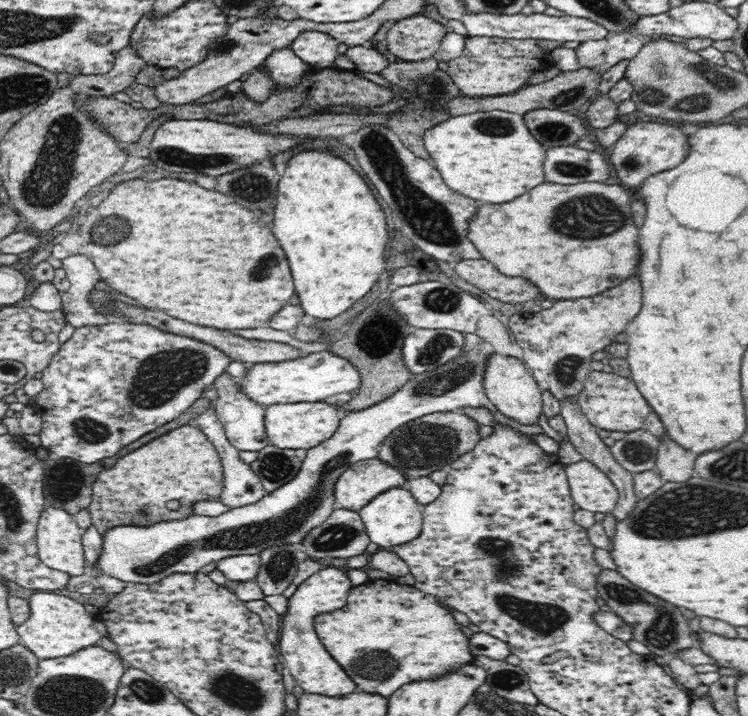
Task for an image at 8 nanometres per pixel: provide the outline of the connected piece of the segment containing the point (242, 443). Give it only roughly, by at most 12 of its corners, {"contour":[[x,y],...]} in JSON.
{"contour":[[227,373],[214,382],[216,417],[230,444],[269,445],[265,408]]}

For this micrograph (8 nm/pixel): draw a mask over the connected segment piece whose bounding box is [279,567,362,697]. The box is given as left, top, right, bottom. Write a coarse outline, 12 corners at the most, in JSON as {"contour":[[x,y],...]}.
{"contour":[[345,569],[302,582],[281,624],[283,668],[304,693],[362,692],[324,649],[314,617],[346,604]]}

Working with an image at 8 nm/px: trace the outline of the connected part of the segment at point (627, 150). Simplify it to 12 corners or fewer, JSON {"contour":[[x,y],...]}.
{"contour":[[640,122],[610,149],[622,184],[641,186],[692,152],[680,127]]}

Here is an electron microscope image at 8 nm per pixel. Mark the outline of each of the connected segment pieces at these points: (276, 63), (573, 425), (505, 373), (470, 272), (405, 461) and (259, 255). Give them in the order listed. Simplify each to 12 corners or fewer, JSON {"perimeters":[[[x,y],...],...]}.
{"perimeters":[[[288,47],[265,67],[276,85],[292,87],[309,66]],[[578,398],[561,404],[567,435],[583,458],[614,483],[616,524],[636,506],[633,473],[580,411]],[[494,353],[483,385],[493,409],[538,425],[542,392],[521,360]],[[486,259],[459,262],[462,280],[502,303],[535,300],[532,282],[504,276]],[[435,412],[393,430],[377,458],[428,477],[481,439],[476,420]],[[194,182],[108,192],[76,231],[110,288],[258,328],[295,288],[270,228]]]}

